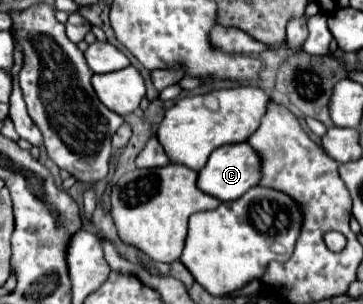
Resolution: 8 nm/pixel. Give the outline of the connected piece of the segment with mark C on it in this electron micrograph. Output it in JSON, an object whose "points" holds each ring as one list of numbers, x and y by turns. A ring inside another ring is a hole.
{"points":[[238,143,238,145,224,145,210,155,206,167,198,173,198,187,220,201,232,201,242,197,250,187,254,187,258,179,260,179,258,155,252,151,248,143]]}

